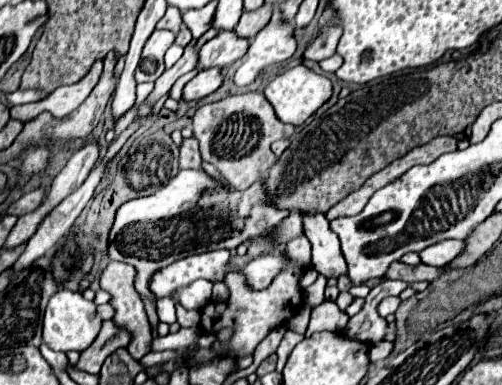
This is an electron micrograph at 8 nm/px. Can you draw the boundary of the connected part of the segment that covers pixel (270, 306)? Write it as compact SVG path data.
M304 235L294 237L292 241L288 241L286 251L288 251L288 257L284 257L286 267L282 269L282 273L276 275L276 279L272 281L272 285L268 289L252 291L252 289L248 289L248 285L244 285L242 275L230 273L224 281L230 289L230 299L222 301L222 303L210 303L202 309L200 329L204 333L218 333L222 327L234 329L234 337L228 347L230 347L230 355L236 359L254 353L256 345L270 333L270 329L288 321L298 311L298 307L302 307L302 291L298 287L298 279L302 277L304 269L310 265L308 239Z

